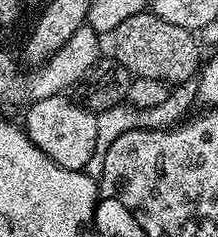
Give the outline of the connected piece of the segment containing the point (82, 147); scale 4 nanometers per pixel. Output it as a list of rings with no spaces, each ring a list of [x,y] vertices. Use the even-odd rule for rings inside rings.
[[[68,95],[47,97],[41,101],[33,101],[27,107],[28,114],[22,120],[22,128],[28,138],[58,167],[87,170],[92,156],[96,153],[96,140],[100,137],[100,129],[96,126],[97,114],[83,104],[75,105]]]

